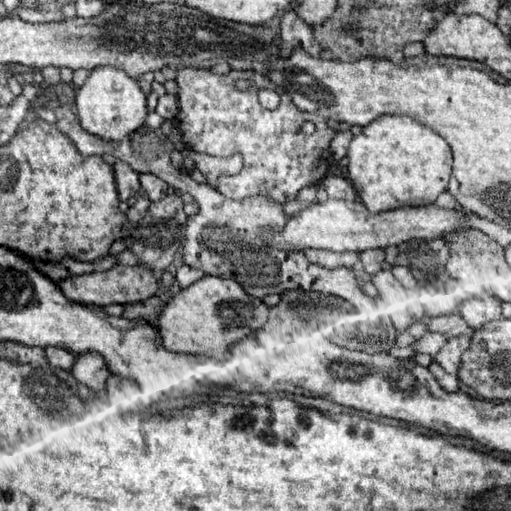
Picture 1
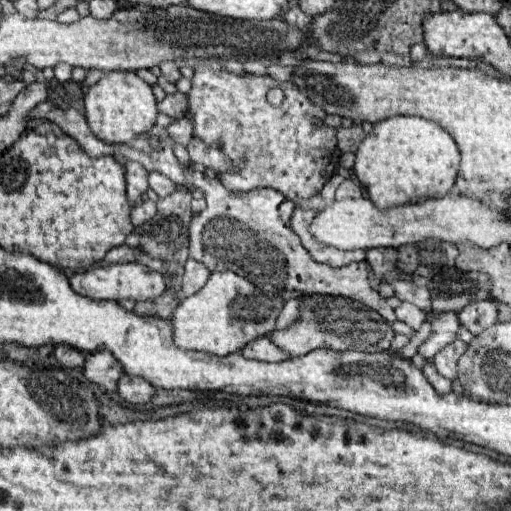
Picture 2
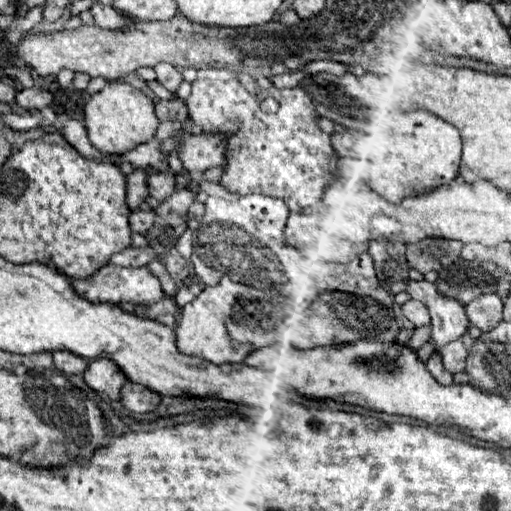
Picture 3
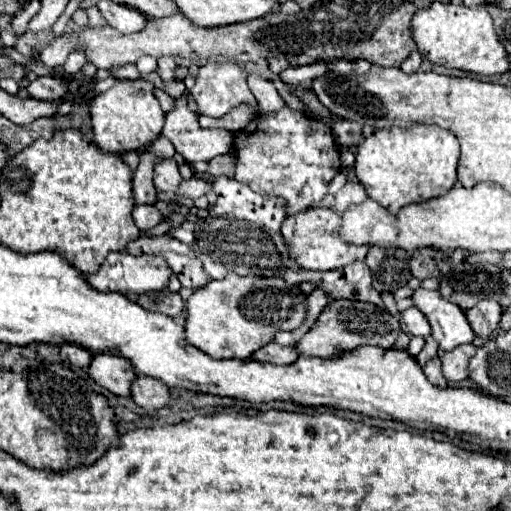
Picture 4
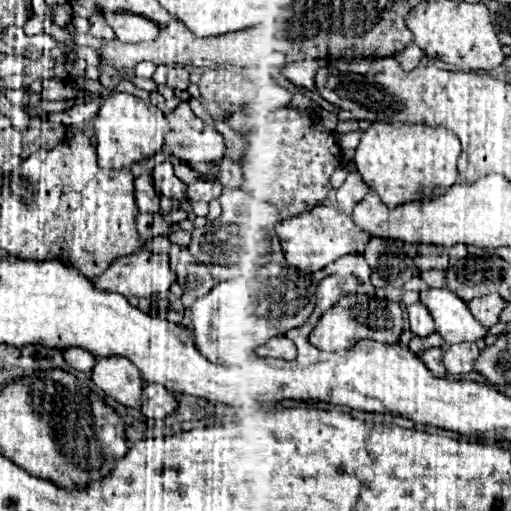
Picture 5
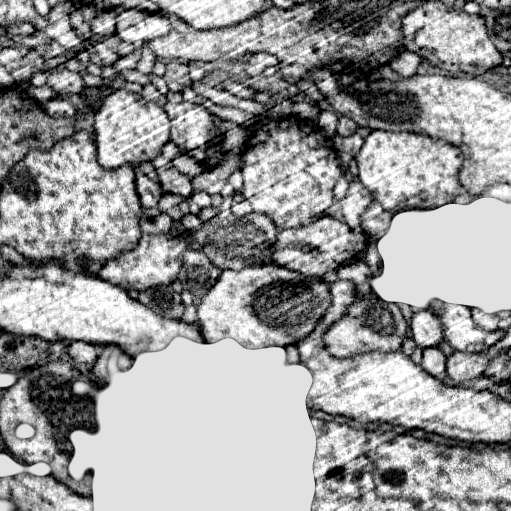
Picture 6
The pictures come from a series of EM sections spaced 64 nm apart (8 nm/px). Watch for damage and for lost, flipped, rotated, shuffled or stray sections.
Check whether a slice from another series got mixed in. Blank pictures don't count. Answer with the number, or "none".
none

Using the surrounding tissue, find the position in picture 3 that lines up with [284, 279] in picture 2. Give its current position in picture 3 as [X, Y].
[284, 287]

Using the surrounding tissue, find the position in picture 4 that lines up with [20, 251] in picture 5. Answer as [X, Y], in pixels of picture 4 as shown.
[20, 245]

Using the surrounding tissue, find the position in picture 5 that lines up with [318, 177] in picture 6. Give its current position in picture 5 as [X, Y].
[318, 171]

